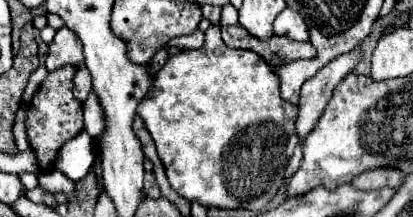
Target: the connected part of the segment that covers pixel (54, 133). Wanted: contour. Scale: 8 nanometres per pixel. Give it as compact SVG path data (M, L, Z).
M64 66L58 68L56 72L48 72L44 82L40 84L40 88L36 90L30 108L26 112L26 132L28 132L28 142L30 148L36 154L38 160L38 168L40 172L50 172L54 168L58 150L62 148L64 142L68 142L70 138L74 138L84 122L82 122L82 102L74 98L72 94L72 78L76 74L74 66Z

